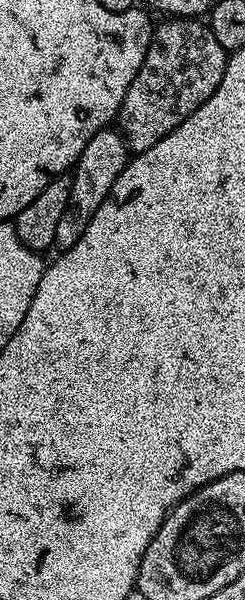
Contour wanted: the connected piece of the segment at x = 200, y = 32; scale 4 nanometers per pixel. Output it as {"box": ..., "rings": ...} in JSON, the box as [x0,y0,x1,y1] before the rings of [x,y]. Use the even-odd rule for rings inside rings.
{"box":[115,16,227,152],"rings":[[[173,16],[165,20],[162,26],[158,25],[155,40],[149,45],[135,80],[131,80],[131,88],[127,88],[127,96],[115,119],[130,151],[140,152],[151,148],[151,144],[159,144],[163,136],[170,134],[176,126],[183,124],[183,120],[187,120],[187,116],[191,116],[191,112],[195,112],[195,108],[202,106],[213,95],[215,88],[219,88],[219,80],[223,80],[226,57],[227,52],[219,40],[215,40],[204,21]]]}

